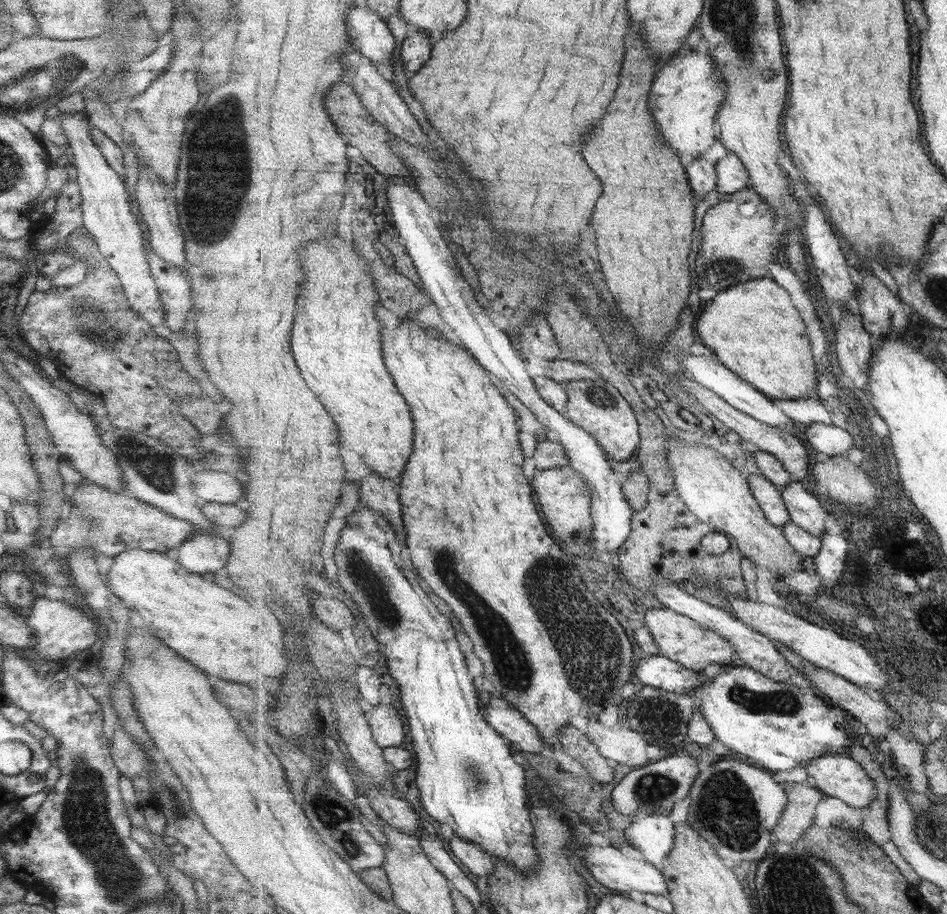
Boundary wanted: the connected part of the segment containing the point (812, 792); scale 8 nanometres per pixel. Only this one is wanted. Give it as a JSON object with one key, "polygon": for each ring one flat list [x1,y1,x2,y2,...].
{"polygon":[[809,783,782,784,789,796,789,804,773,834,778,842,798,845,804,838,805,830,815,825,817,808,825,795]]}

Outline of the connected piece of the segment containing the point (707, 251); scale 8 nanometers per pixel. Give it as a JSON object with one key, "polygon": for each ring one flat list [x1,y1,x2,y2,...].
{"polygon":[[727,150,726,157,719,159,715,165,718,172,716,190,725,194,725,199,712,206,704,216,703,224,700,226,702,243,696,255,694,271,697,272,697,283,700,287,720,292,742,282,769,277,772,273,770,266,777,262,781,242,779,234,775,234,776,210,751,187,750,174,745,163,733,151]]}

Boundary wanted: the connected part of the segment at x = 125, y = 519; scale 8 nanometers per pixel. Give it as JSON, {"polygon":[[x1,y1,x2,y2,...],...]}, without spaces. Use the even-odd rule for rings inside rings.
{"polygon":[[83,482,77,486,66,487,66,499,70,505,69,515,64,520,59,521,48,536,47,544,53,546,55,550,68,551,72,548,89,547,94,548,100,554,109,555,110,559,127,549,165,553,170,548,177,548,178,545,197,531,192,524,184,520,173,518,172,515,165,514,136,498,121,493,109,492,93,483]]}

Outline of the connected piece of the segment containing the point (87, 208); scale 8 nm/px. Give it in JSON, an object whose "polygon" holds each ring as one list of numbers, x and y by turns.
{"polygon":[[80,112,62,114,59,120,73,156,70,164,76,172,75,182,80,194,82,227,88,236,91,236,103,260,116,274,131,310,149,327,163,326,163,309,147,264,147,246,141,236,133,204,128,202,124,179,107,164,98,146,93,144,90,128,83,118,84,112]]}

